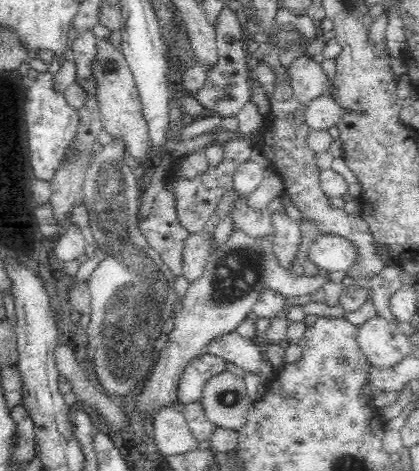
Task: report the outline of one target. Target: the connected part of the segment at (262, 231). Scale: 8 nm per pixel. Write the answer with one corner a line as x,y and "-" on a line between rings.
246,198
240,200
232,211
235,228
243,230
248,236
273,236
270,216
269,209
261,211
250,209

